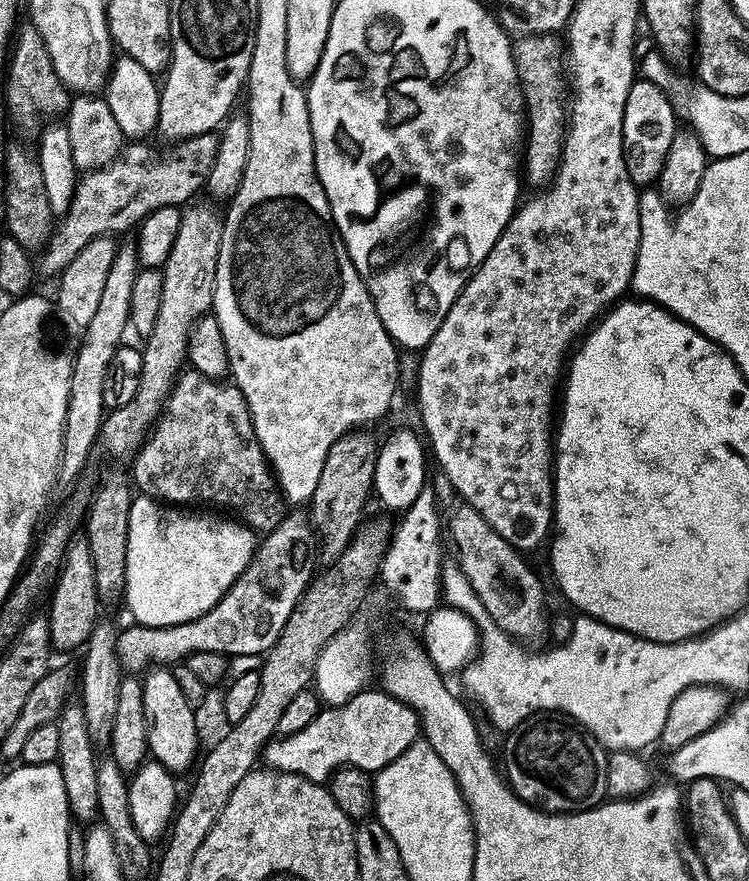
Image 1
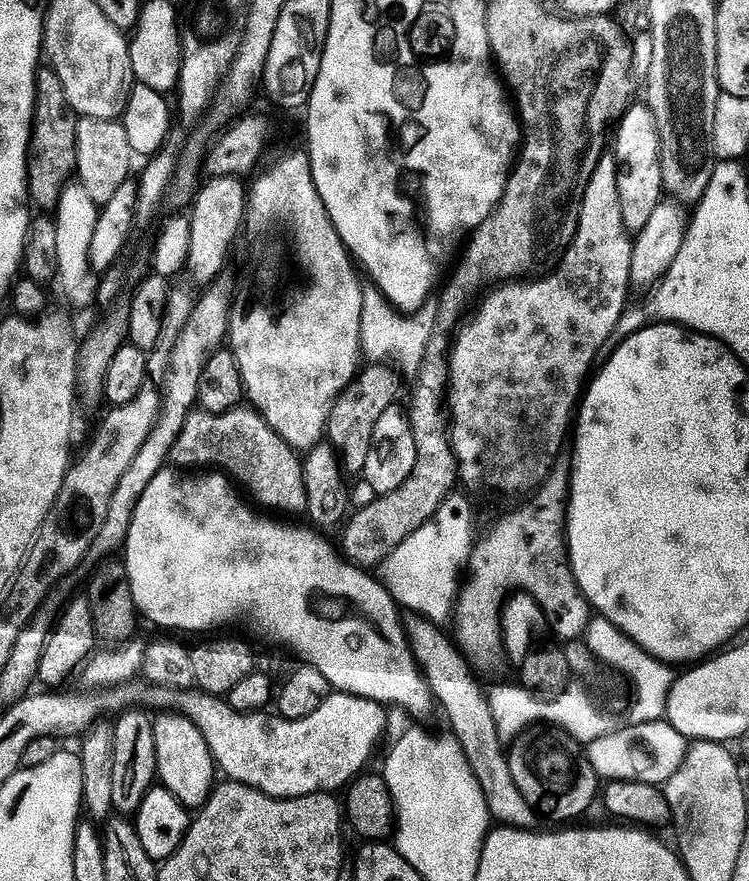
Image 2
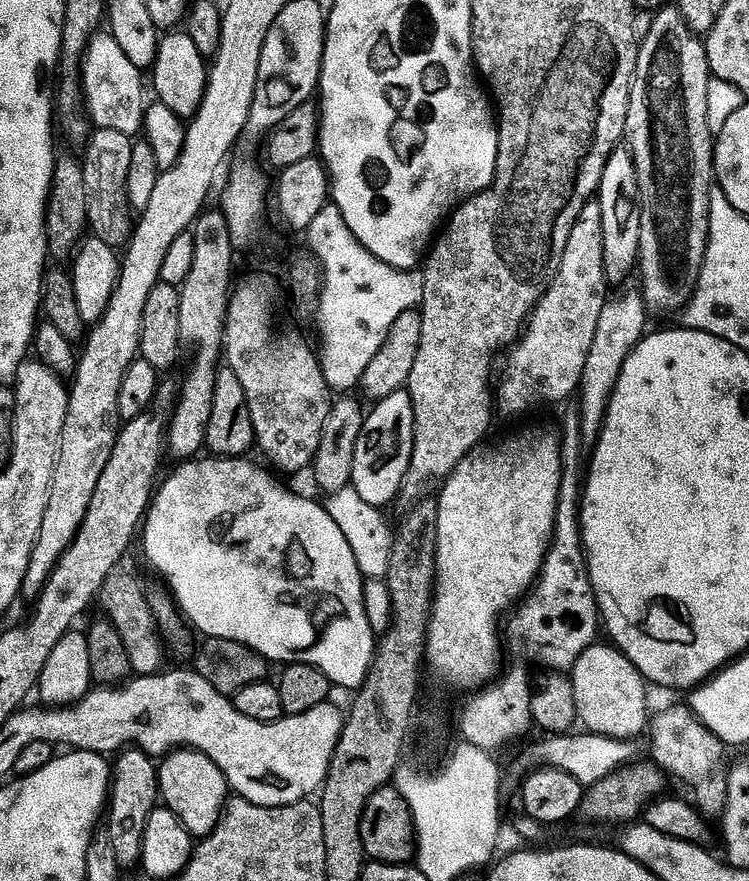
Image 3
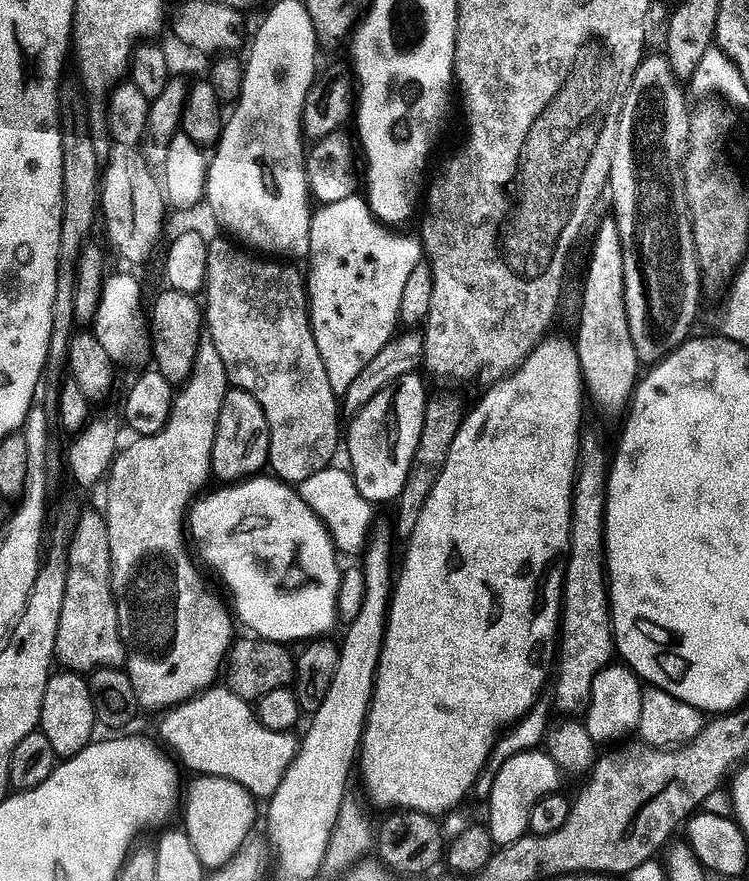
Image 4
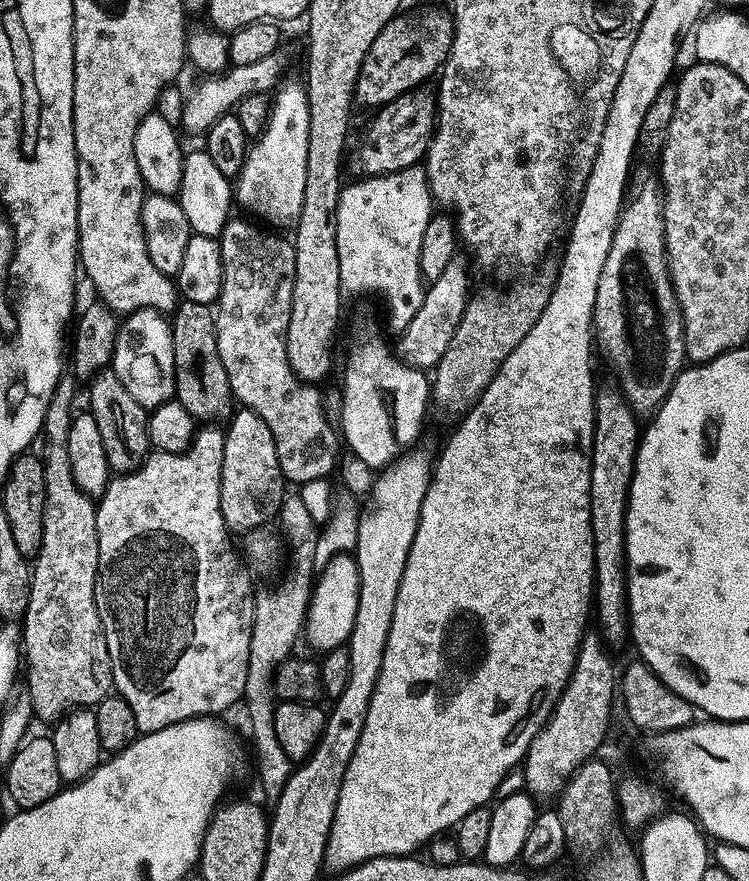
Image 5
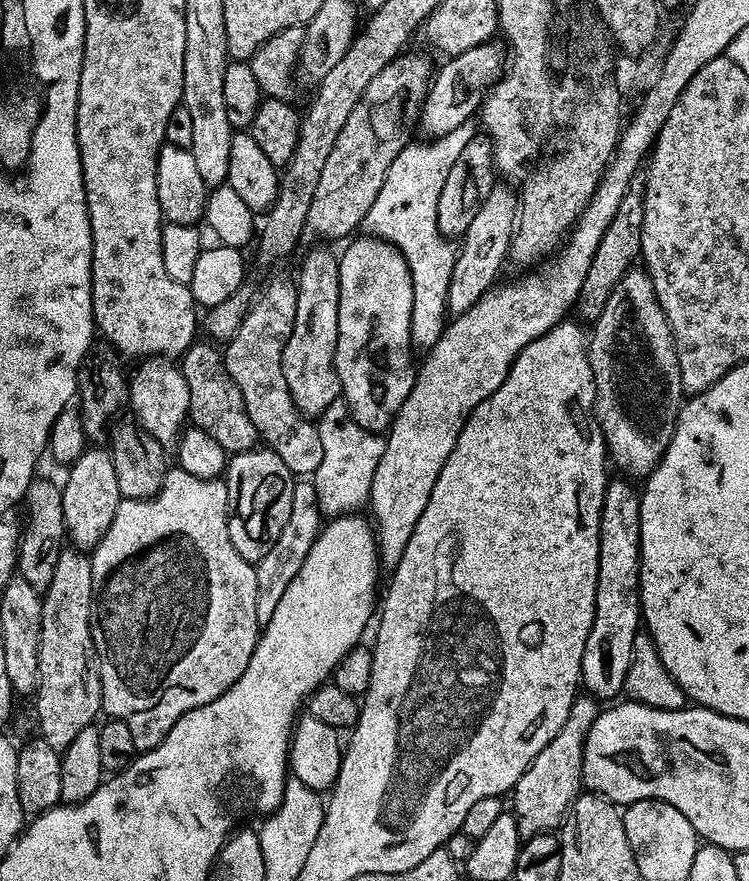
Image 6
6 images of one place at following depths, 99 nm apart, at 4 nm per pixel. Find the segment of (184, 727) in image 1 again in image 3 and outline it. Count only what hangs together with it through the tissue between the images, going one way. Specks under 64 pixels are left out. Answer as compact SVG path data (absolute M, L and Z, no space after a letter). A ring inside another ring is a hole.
M178 748L168 753L158 764L160 797L163 807L171 810L186 826L186 830L194 838L209 836L216 828L220 817L230 799L228 780L206 758L206 754L196 752L193 748Z

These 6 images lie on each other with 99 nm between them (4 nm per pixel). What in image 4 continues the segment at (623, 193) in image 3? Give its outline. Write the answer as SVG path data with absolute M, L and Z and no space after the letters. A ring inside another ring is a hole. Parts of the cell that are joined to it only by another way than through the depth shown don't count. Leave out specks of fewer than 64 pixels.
M608 218L600 224L596 232L596 242L592 246L592 262L588 266L588 281L584 284L584 298L580 310L578 332L574 335L576 352L579 354L580 371L584 376L584 385L589 401L594 404L598 415L606 420L619 419L632 401L632 396L639 384L642 365L634 350L634 342L630 335L629 319L626 317L624 298L624 251L622 238L618 234L615 219Z

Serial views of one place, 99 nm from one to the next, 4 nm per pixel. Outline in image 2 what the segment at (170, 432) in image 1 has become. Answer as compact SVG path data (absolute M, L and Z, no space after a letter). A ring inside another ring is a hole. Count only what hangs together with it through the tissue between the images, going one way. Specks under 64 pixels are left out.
M255 407L231 408L222 414L193 410L174 442L170 460L180 470L215 470L231 478L245 493L248 491L253 496L251 499L257 505L261 504L261 509L269 513L284 518L296 518L299 512L300 515L307 513L304 465Z

